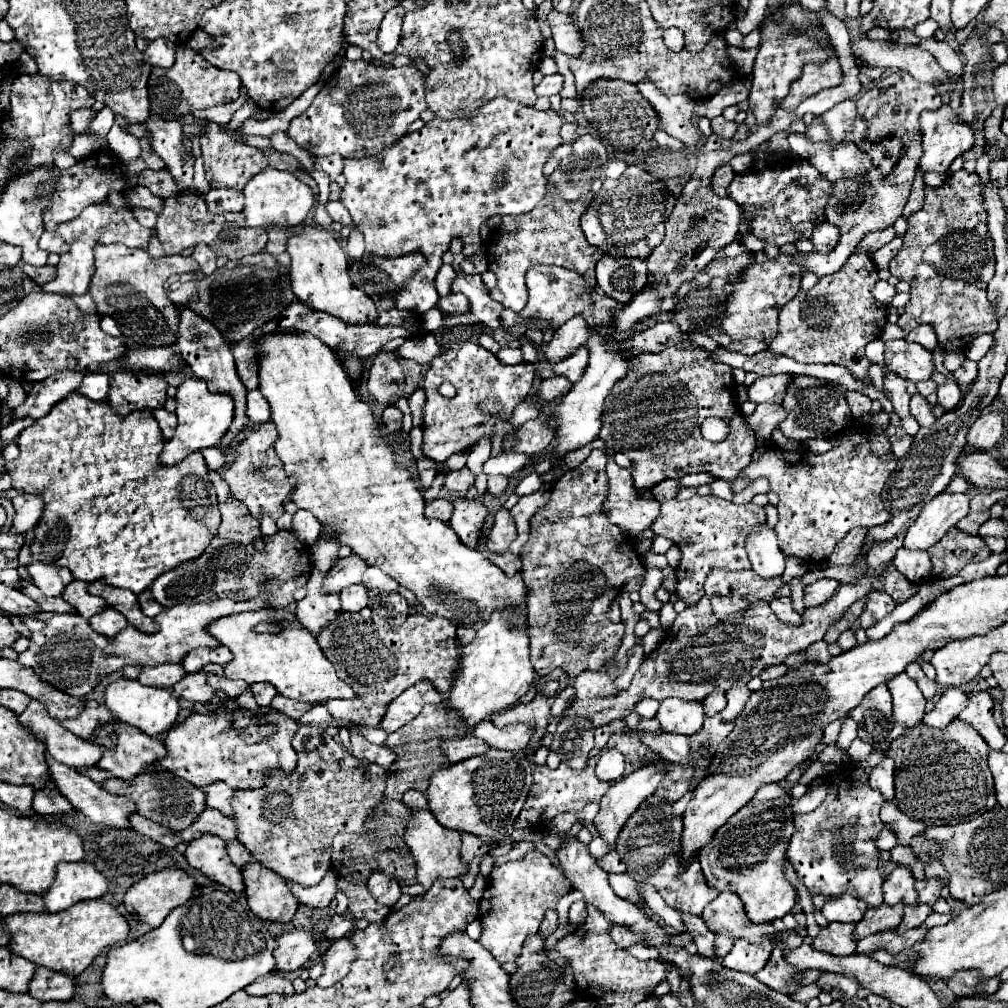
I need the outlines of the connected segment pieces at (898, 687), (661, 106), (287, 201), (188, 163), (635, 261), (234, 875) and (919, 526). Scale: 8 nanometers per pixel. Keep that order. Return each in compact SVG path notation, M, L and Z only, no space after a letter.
M902 672L888 682L888 690L894 698L894 722L904 730L918 726L926 714L926 698L922 696L914 680L910 680L908 674Z
M648 78L636 82L636 88L654 106L654 110L660 118L660 128L664 132L682 140L688 146L696 146L700 142L700 132L690 122L692 106L694 106L690 96L686 96L686 94L666 96Z
M274 168L262 170L262 174L256 174L242 190L246 202L244 202L244 216L246 224L250 228L292 228L300 226L308 212L314 208L316 200L312 196L312 190L300 182L290 172L278 172Z
M150 118L146 122L146 128L150 130L152 138L152 150L166 162L166 170L176 180L178 188L182 192L200 194L194 188L192 174L194 174L194 156L192 150L184 146L184 132L180 122L162 122L160 118Z
M602 256L596 264L596 278L606 296L628 304L646 286L648 270L640 258Z
M204 834L188 844L186 860L192 868L200 870L212 882L230 888L234 894L244 892L240 870L230 862L226 842L214 834Z
M938 494L930 504L926 504L914 524L908 528L904 538L904 548L908 550L928 550L942 536L954 528L968 514L968 494Z

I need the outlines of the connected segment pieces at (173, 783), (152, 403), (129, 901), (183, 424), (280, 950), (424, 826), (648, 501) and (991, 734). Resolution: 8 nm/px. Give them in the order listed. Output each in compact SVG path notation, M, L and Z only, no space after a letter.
M146 772L140 774L134 784L126 786L126 782L118 782L116 778L110 778L102 784L110 794L118 794L118 796L128 796L134 798L140 816L162 824L166 828L172 830L186 830L188 826L192 826L196 822L196 818L200 816L200 812L206 808L206 794L202 788L190 786L186 780L170 774L170 772Z
M116 372L110 376L106 402L120 416L134 410L156 410L166 400L166 382L144 372Z
M164 868L158 874L150 874L146 878L142 878L142 882L136 882L126 894L124 894L124 906L126 910L138 920L138 922L146 922L150 928L158 928L164 918L176 908L182 906L190 900L192 892L194 892L194 882L192 878L178 868Z
M186 378L176 392L176 416L178 416L178 428L170 440L164 442L164 450L160 454L160 464L174 466L182 462L190 452L218 446L222 434L230 428L230 422L234 418L234 402L226 394L212 394L200 378Z
M296 930L296 932L286 932L276 938L276 948L274 948L274 958L276 958L276 970L278 972L292 972L300 970L308 958L316 952L318 940L314 938L314 932L306 930Z
M416 810L412 814L412 822L406 828L404 840L416 858L418 882L424 886L424 890L430 890L430 886L438 878L460 878L468 874L468 864L464 864L460 858L460 846L462 846L460 832L438 824L438 820L432 816L430 810Z
M608 458L606 474L610 480L610 494L606 498L606 514L612 524L620 526L630 538L636 538L652 526L658 516L660 502L652 494L634 494L634 482L628 468L620 468L614 458Z
M974 692L974 696L970 696L970 706L962 710L958 718L974 726L992 750L1002 750L1006 744L1006 734L994 720L994 702L988 692Z

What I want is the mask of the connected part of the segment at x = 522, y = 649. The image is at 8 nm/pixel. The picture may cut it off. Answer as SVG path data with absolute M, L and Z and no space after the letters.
M526 604L494 612L490 622L478 630L476 638L462 648L460 668L446 708L456 710L466 726L474 728L492 714L512 708L532 686L536 672L530 662L530 638L524 620Z

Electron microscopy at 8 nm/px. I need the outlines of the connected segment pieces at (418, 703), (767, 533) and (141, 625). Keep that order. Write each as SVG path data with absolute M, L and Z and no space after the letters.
M418 682L414 686L410 686L408 690L404 690L394 702L390 702L388 712L384 716L384 720L380 722L380 726L386 732L396 732L398 728L406 726L410 720L414 720L420 712L424 704L442 704L444 696L438 694L434 690L434 686L430 686L430 682Z
M766 524L756 526L754 534L746 540L746 550L752 562L752 570L762 578L776 578L784 572L784 554L778 548L774 530Z
M104 582L88 584L88 590L94 596L98 594L98 596L106 598L108 606L112 606L120 614L124 614L126 620L128 620L128 624L132 624L136 630L140 630L144 634L158 632L158 624L152 618L148 618L148 616L142 614L140 604L138 604L138 598L136 598L134 592L122 590L122 588L114 588L114 586L106 586Z

